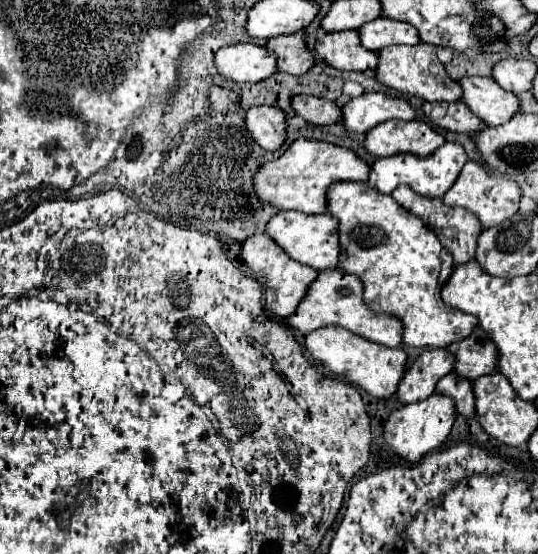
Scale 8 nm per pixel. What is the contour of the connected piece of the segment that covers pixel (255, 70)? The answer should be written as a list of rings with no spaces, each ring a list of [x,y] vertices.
[[[257,44],[223,46],[215,54],[217,72],[235,82],[261,82],[277,72],[275,54]]]

